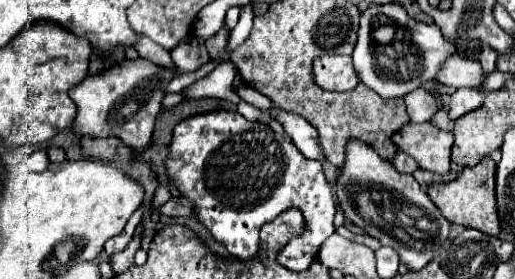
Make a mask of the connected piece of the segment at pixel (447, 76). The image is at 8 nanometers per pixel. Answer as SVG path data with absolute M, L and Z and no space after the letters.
M454 54L452 58L448 58L448 62L444 62L444 66L440 66L440 74L436 74L436 80L454 88L476 88L482 76L484 72L480 62Z

